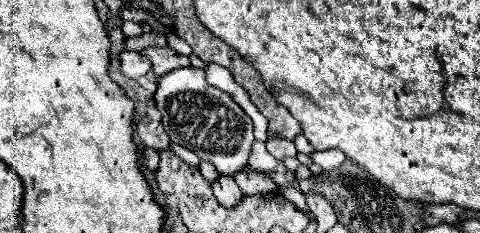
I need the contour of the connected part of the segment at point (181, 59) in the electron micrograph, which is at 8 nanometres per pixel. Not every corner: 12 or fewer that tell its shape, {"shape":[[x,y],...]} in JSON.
{"shape":[[169,46],[145,48],[157,78],[189,66],[189,58]]}

